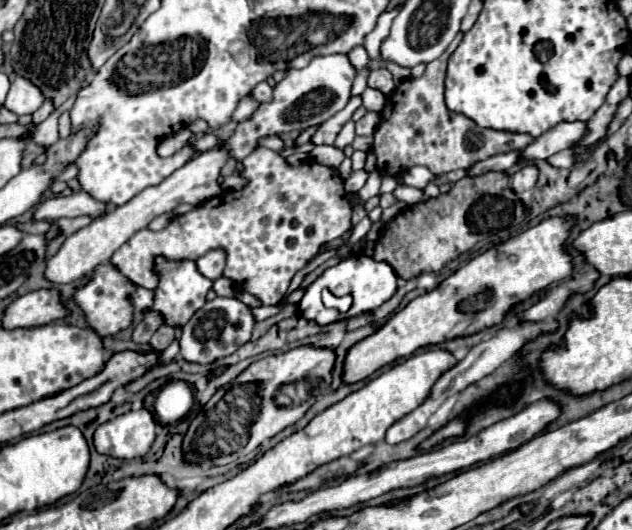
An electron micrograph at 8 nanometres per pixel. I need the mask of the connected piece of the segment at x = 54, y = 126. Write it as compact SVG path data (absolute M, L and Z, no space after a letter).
M76 96L64 102L57 110L54 110L36 129L33 141L42 147L48 148L59 140L58 119L66 110L70 110Z

